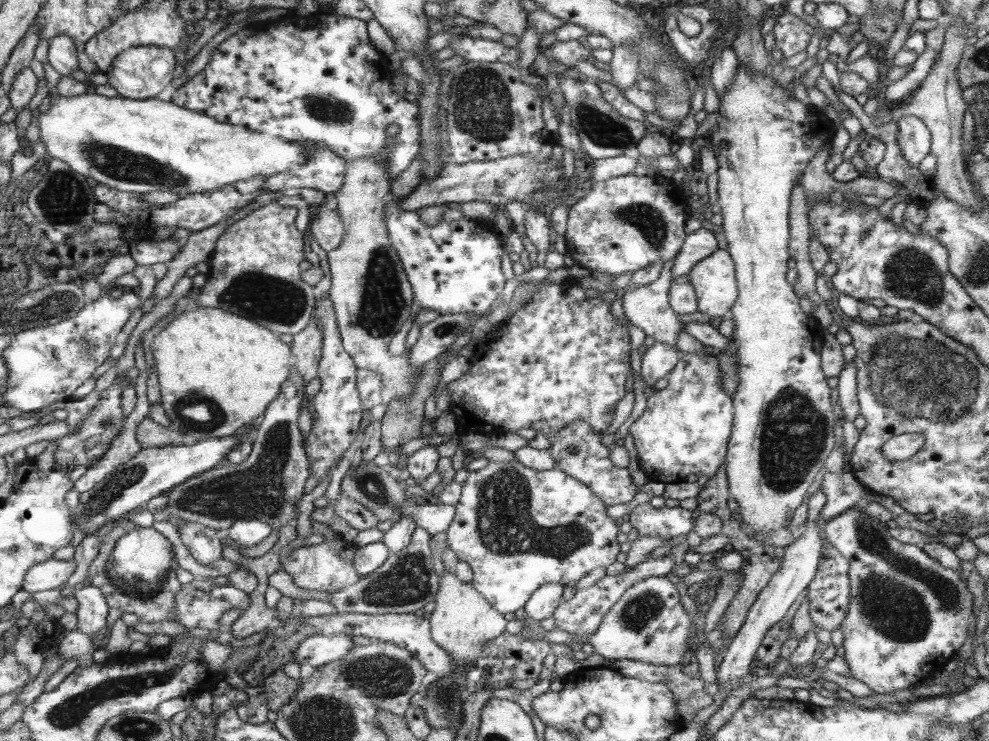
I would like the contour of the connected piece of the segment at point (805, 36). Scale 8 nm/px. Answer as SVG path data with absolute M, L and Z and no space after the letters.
M786 10L782 16L778 16L772 33L784 58L790 58L808 46L810 38L814 36L814 28Z

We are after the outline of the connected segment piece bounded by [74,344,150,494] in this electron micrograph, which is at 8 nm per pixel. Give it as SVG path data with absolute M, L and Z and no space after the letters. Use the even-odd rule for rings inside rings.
M138 344L135 349L135 367L140 374L134 380L134 389L138 400L134 410L125 418L123 432L110 444L110 449L103 455L96 464L91 464L84 475L74 483L74 491L84 493L94 488L110 472L118 466L131 460L143 449L136 439L136 430L142 419L148 417L150 402L147 398L147 367L145 361L144 346Z

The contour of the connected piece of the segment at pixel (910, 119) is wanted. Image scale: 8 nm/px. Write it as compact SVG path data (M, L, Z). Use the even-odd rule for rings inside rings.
M902 115L896 121L898 125L897 141L902 156L915 168L923 158L931 153L931 132L924 121L914 115Z

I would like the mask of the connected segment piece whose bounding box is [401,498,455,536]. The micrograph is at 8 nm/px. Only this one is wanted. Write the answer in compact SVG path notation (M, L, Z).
M408 498L401 509L401 515L410 516L417 527L424 528L428 534L446 532L455 517L455 506L442 503L414 505Z

